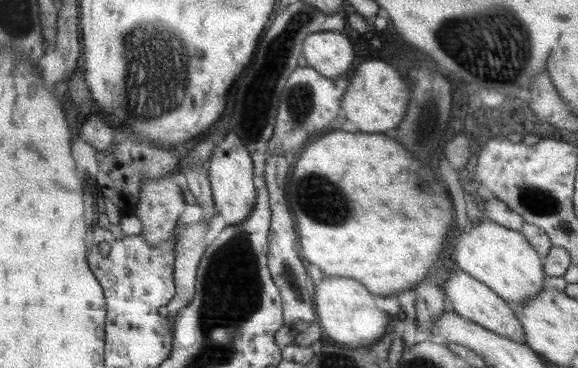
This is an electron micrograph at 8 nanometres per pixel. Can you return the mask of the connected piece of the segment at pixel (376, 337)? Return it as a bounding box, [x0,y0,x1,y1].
[318,278,388,346]

